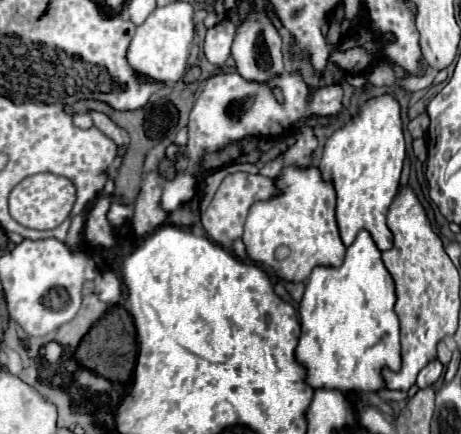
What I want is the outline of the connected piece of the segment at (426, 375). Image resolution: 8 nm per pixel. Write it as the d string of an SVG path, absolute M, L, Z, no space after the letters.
M438 360L428 362L428 364L420 370L420 374L418 374L418 378L416 378L416 386L418 386L418 388L432 386L432 384L442 376L442 372L444 372L444 366L442 366Z

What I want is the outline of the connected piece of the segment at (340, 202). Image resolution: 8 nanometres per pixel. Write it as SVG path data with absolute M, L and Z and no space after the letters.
M390 94L368 100L350 124L328 138L318 170L322 170L322 178L336 190L336 222L346 248L360 230L368 230L380 252L390 250L392 232L386 226L386 214L398 192L404 156L400 106Z

